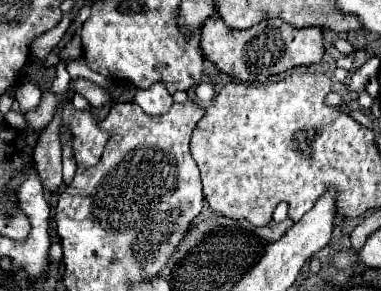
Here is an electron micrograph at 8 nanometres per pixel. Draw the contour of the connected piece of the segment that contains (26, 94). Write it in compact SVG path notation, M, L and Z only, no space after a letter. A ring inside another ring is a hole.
M24 84L16 92L16 100L20 104L20 112L24 112L24 114L36 110L40 106L40 98L42 98L42 92L34 84Z

